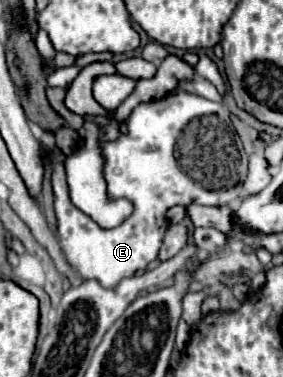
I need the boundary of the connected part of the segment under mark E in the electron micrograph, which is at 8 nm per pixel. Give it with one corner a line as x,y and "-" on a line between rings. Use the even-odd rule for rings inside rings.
174,91
158,101
148,101
138,105
128,121
126,121
126,133
120,133
114,141
102,141
102,157
104,167
102,175
106,177
108,193
112,199
126,197
134,211
122,225
114,229
102,229
94,219
86,217
76,205
72,205
66,185
66,171
64,161
66,155
56,149
50,153
50,165
52,165
52,191
54,191
54,211
56,211
56,237
60,241
62,253
66,261
80,273
82,279
96,279
102,287
114,287
120,279
132,277
136,271
146,269
156,257
158,249
162,247
165,230
168,226
166,212
176,205
230,205
237,209
242,202
242,183
246,175
246,165
242,165
242,157
236,145
236,131
230,121
230,113
224,103
210,101
206,97
188,93
188,91
-
156,145
158,151
152,153
152,159
148,159
148,147

